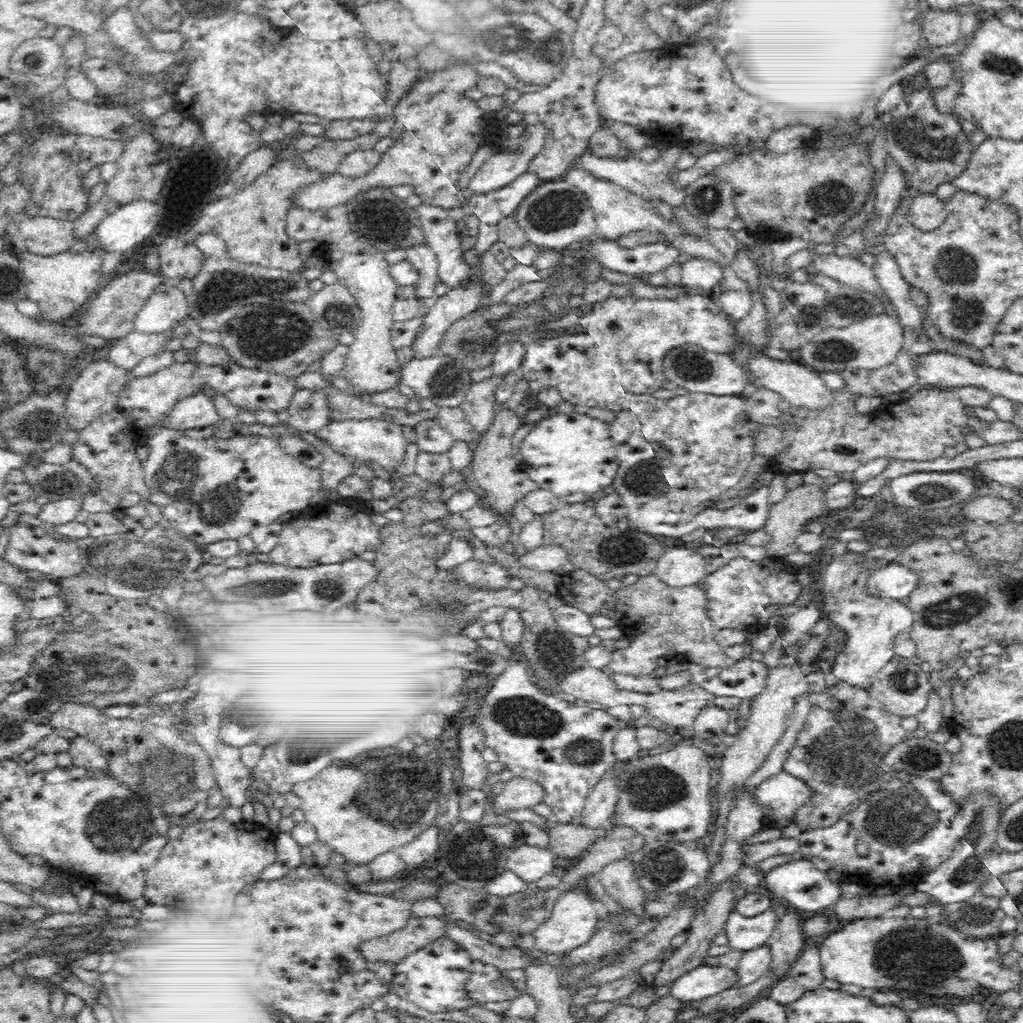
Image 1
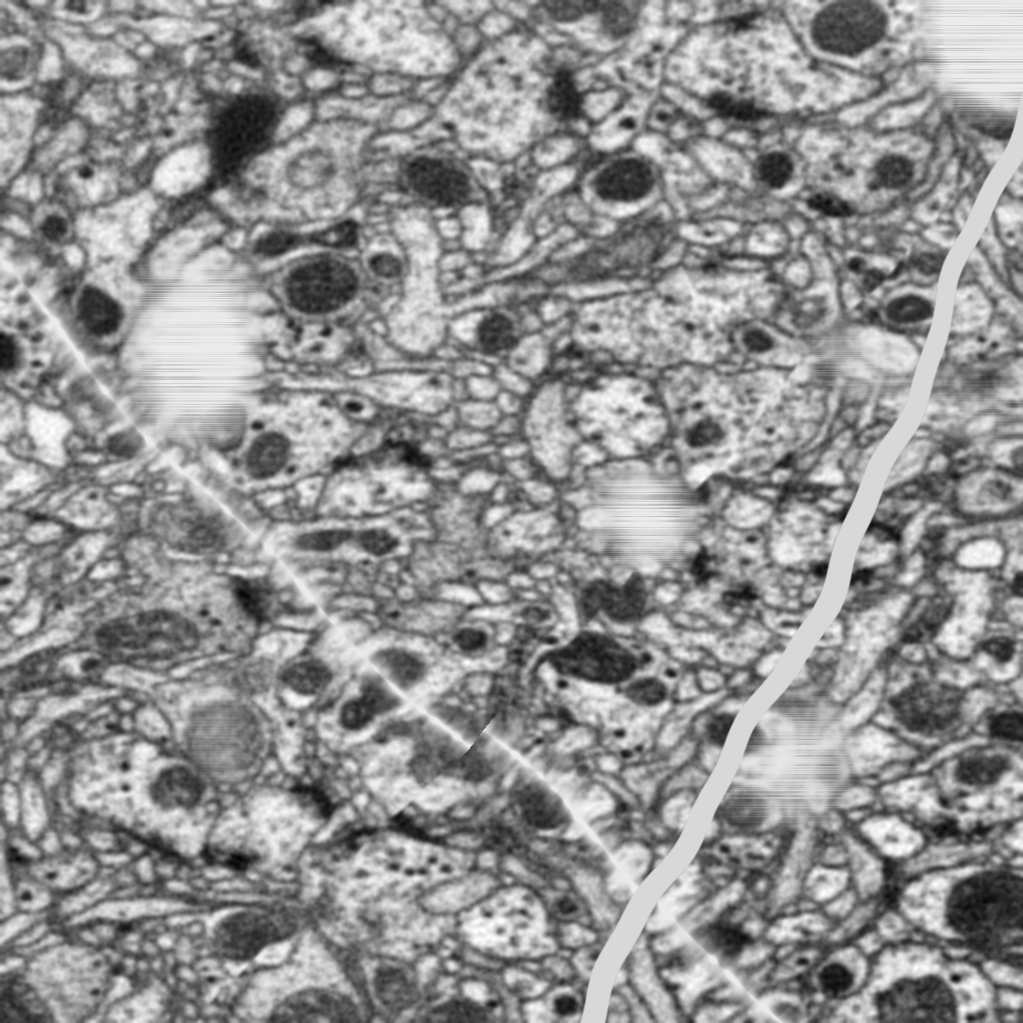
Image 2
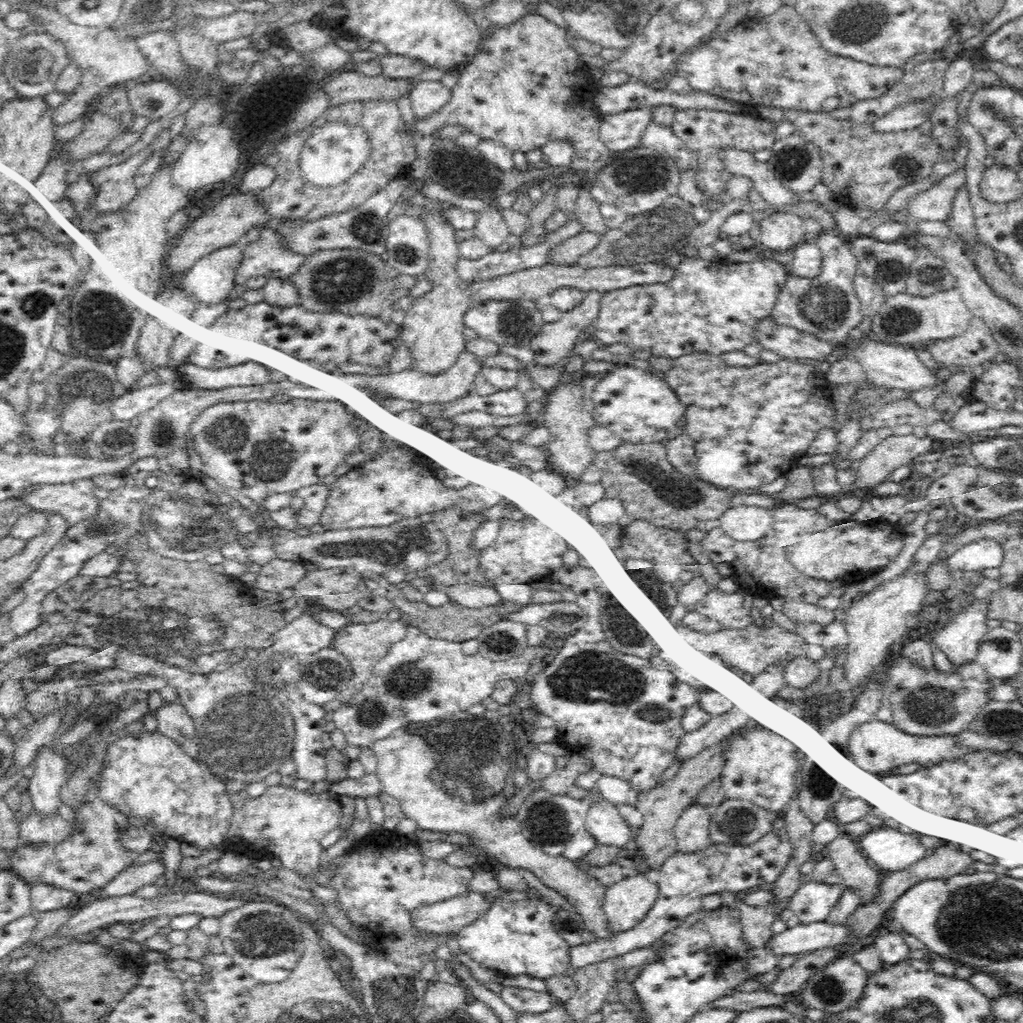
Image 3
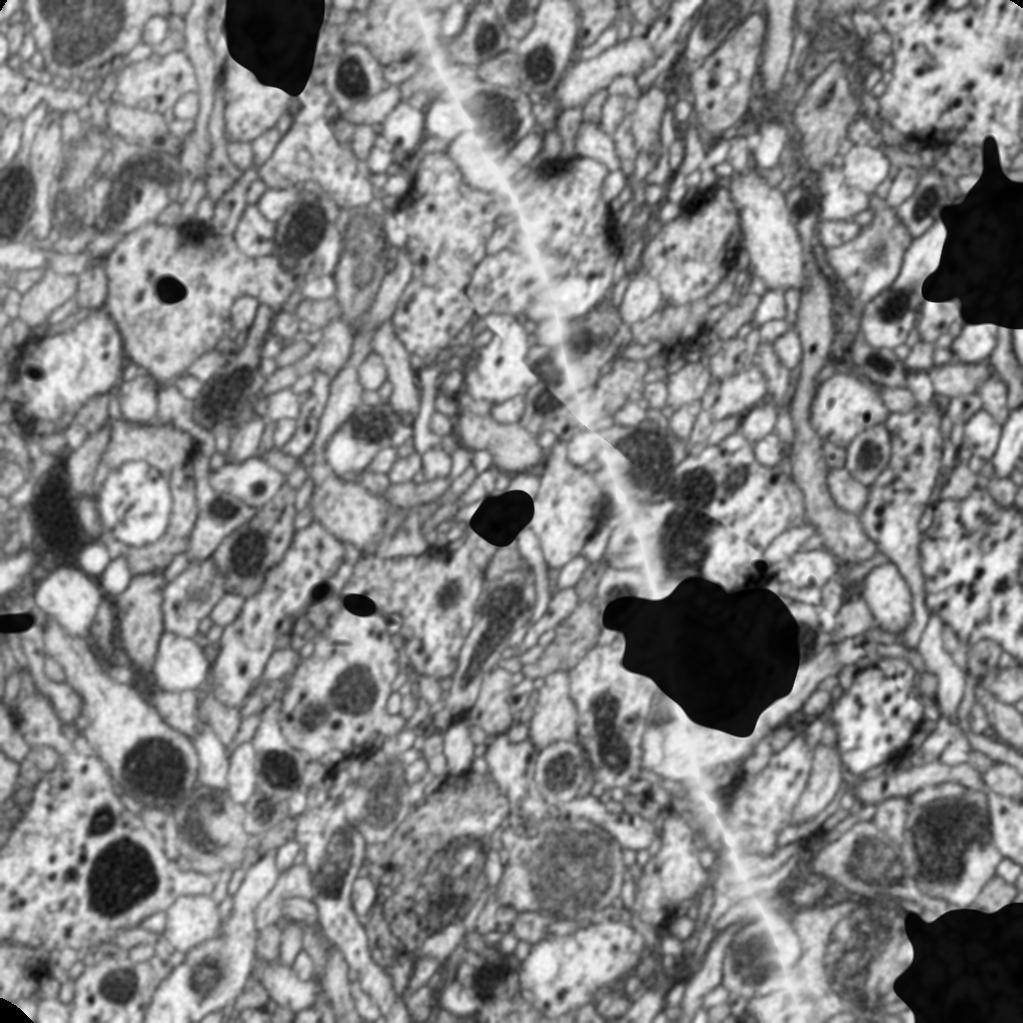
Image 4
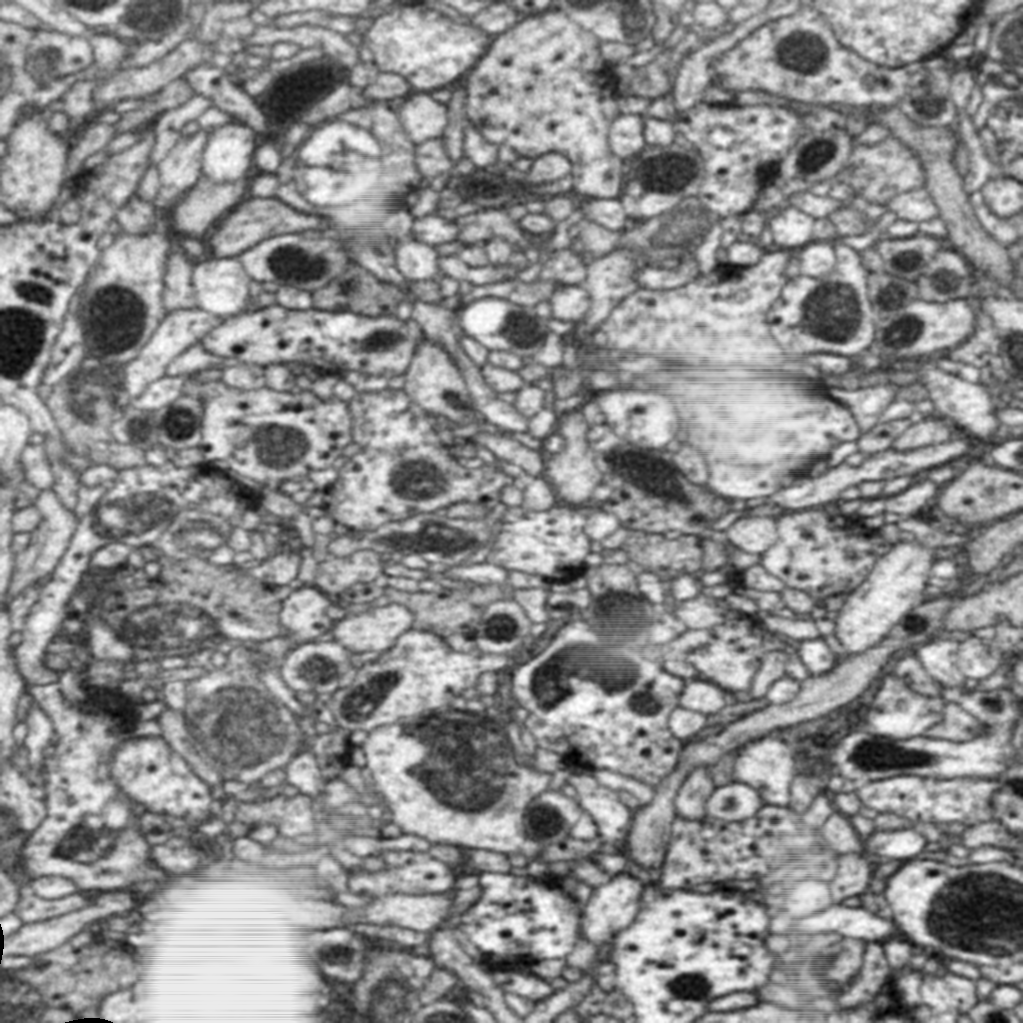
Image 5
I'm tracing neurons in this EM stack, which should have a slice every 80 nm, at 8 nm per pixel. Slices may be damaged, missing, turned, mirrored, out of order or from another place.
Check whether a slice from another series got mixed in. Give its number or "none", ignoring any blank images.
none

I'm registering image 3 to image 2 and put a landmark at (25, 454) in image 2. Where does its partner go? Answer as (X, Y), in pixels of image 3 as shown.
(18, 450)

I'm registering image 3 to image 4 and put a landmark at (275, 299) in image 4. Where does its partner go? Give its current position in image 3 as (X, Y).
(576, 178)

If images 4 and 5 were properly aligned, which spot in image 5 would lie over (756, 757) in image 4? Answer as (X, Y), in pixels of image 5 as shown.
(421, 840)

